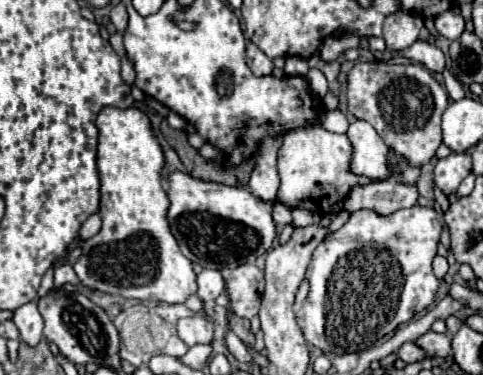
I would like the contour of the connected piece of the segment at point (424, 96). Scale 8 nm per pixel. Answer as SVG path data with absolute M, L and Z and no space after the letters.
M386 61L356 63L348 73L346 99L348 111L356 119L368 121L388 149L412 167L426 165L442 143L440 117L450 101L446 89L424 65L392 65Z

